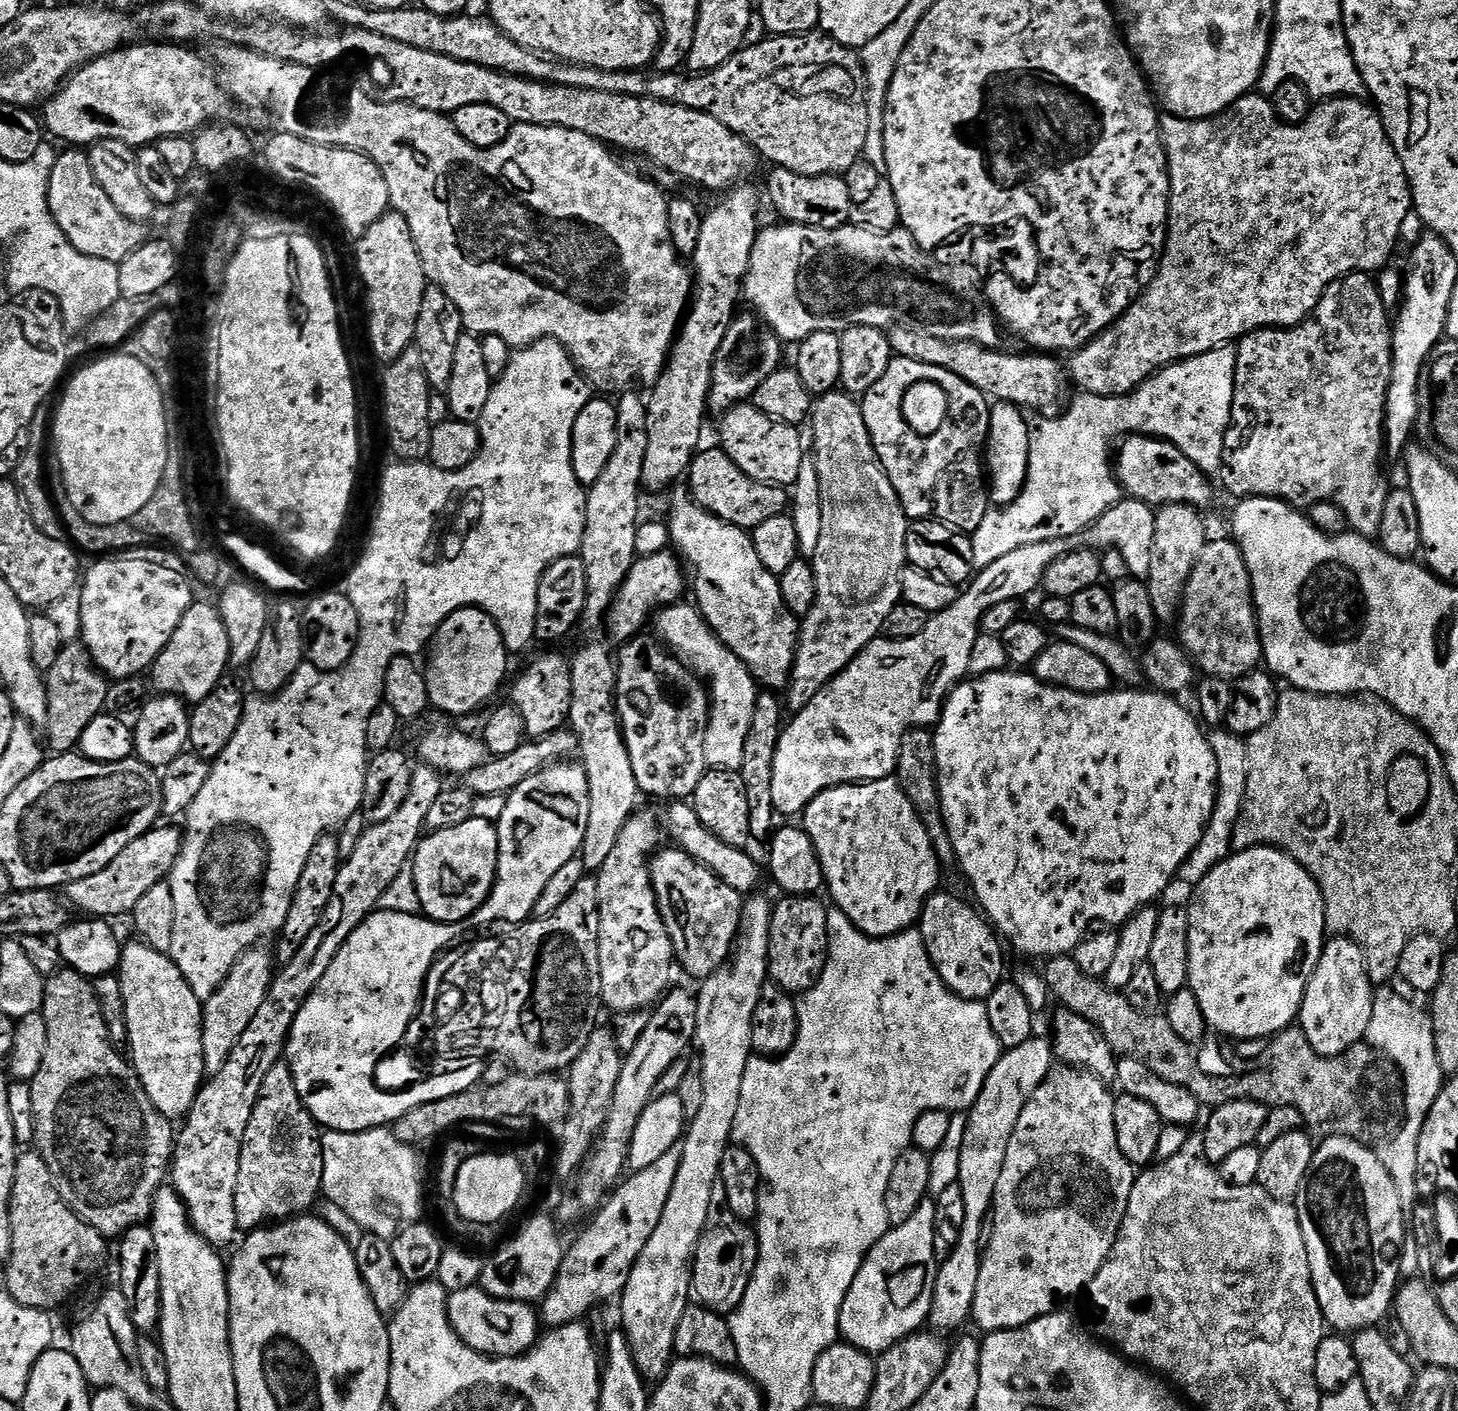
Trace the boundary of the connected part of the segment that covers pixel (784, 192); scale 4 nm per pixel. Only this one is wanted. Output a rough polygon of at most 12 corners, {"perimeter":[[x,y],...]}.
{"perimeter":[[773,167],[768,196],[781,221],[840,228],[851,221],[844,176]]}

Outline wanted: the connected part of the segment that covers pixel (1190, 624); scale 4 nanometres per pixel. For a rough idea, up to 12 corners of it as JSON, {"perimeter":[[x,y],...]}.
{"perimeter":[[1212,538],[1184,591],[1179,643],[1201,673],[1261,667],[1252,579]]}

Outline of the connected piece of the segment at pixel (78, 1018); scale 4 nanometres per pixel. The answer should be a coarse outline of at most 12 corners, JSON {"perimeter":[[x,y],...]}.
{"perimeter":[[47,977],[35,1151],[105,1238],[149,1223],[173,1121],[96,985]]}

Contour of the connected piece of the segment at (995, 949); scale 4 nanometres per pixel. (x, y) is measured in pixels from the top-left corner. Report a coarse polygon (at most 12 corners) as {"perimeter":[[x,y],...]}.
{"perimeter":[[944,891],[919,934],[951,992],[987,1001],[1005,945],[971,903]]}

